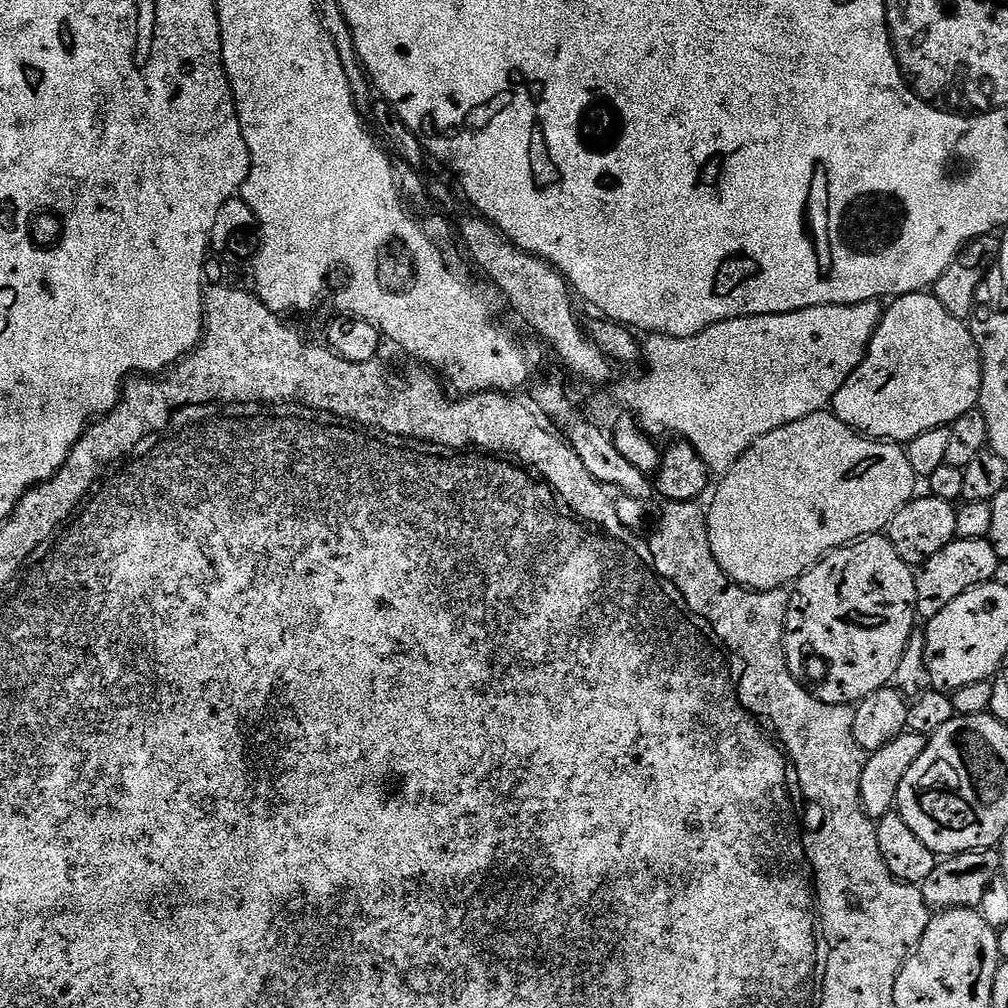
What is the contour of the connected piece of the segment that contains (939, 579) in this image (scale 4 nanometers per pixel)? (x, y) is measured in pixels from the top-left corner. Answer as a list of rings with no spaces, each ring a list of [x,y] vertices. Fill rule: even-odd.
[[[954,539],[946,550],[938,550],[934,558],[930,558],[925,564],[919,565],[916,572],[916,615],[921,621],[927,622],[932,620],[954,598],[959,598],[961,594],[966,594],[979,584],[987,584],[995,581],[996,571],[1002,563],[998,554],[994,554],[994,546],[986,540],[962,540]]]

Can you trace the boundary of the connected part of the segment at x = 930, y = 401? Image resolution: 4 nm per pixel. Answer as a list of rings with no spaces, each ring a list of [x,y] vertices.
[[[927,291],[911,292],[909,296],[901,296],[893,299],[891,303],[885,307],[884,317],[880,319],[880,324],[876,327],[876,332],[872,336],[872,341],[866,350],[866,354],[862,358],[862,362],[850,374],[850,378],[846,378],[842,390],[838,390],[838,394],[832,396],[830,411],[832,415],[839,418],[843,424],[850,426],[855,432],[859,432],[860,435],[866,436],[870,440],[878,440],[881,442],[907,442],[918,438],[918,434],[926,434],[926,430],[949,427],[955,420],[962,418],[962,414],[973,411],[980,403],[983,369],[984,362],[980,358],[980,351],[972,337],[971,327],[969,327],[965,321],[954,318],[954,314],[950,314],[945,310],[945,308],[942,307],[942,302],[938,302],[936,296],[929,294]]]

